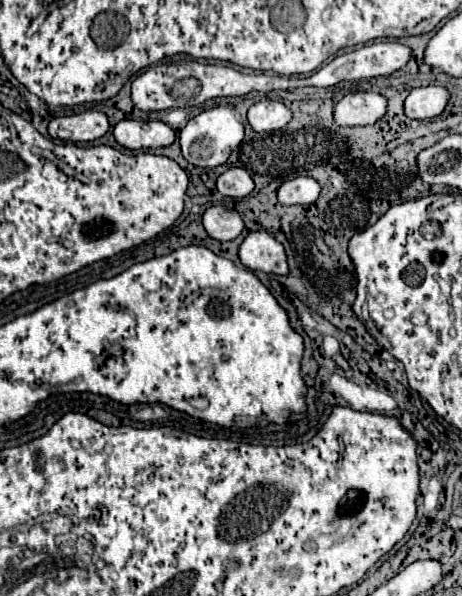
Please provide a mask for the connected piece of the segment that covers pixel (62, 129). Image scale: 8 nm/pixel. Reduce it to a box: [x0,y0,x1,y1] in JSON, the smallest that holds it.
[48,111,108,143]

